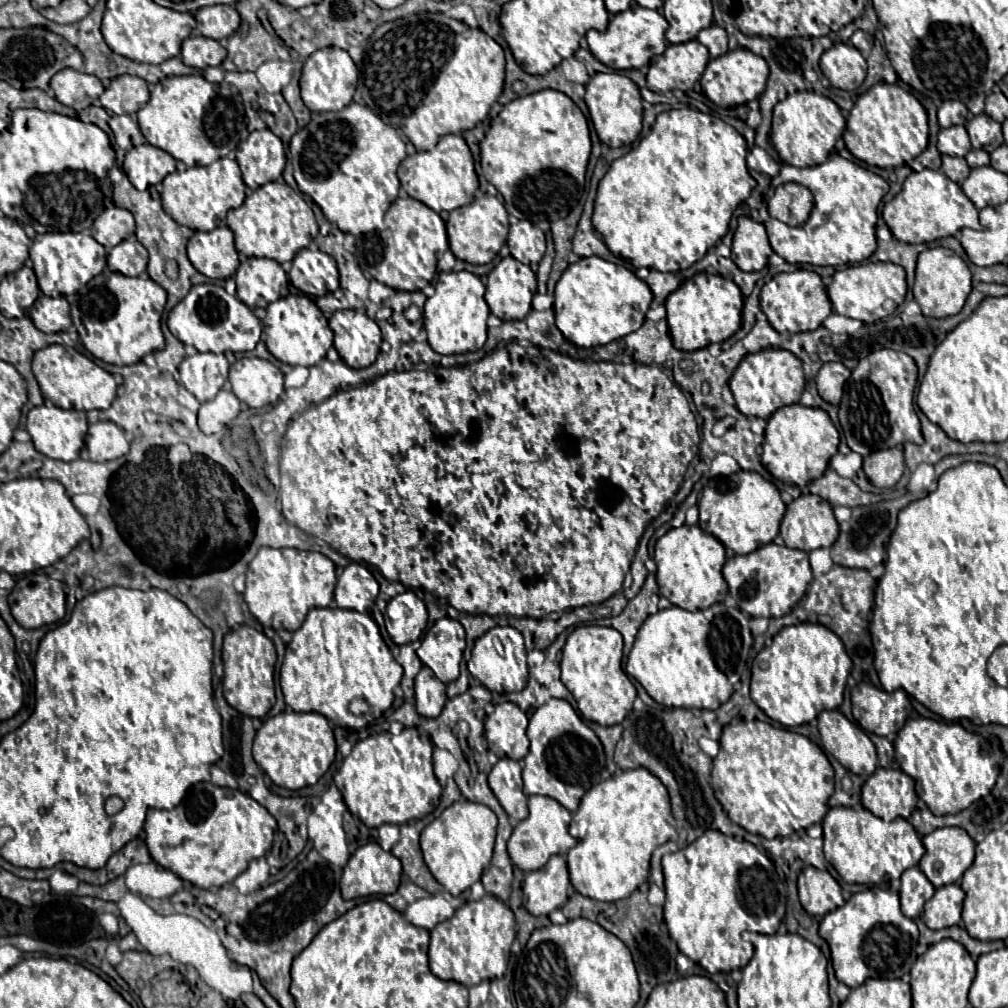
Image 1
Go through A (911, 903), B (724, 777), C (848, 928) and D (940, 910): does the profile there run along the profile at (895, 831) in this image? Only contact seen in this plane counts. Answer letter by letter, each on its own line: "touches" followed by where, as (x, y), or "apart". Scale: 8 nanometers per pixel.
A: touches (902, 873)
B: touches (824, 814)
C: touches (882, 888)
D: apart

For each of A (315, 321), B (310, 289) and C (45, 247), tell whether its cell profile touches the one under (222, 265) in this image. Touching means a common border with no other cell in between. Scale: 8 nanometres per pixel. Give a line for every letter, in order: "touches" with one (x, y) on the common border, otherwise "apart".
A: apart
B: apart
C: apart

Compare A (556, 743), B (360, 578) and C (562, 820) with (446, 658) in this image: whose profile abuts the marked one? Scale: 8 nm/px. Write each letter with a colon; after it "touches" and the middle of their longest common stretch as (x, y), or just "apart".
A: apart
B: apart
C: apart

